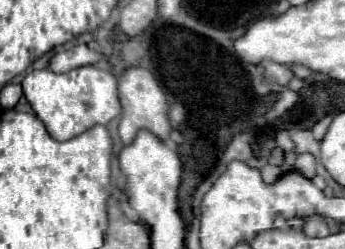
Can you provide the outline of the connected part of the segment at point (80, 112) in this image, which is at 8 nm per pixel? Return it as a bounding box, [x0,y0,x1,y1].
[21,65,121,141]

